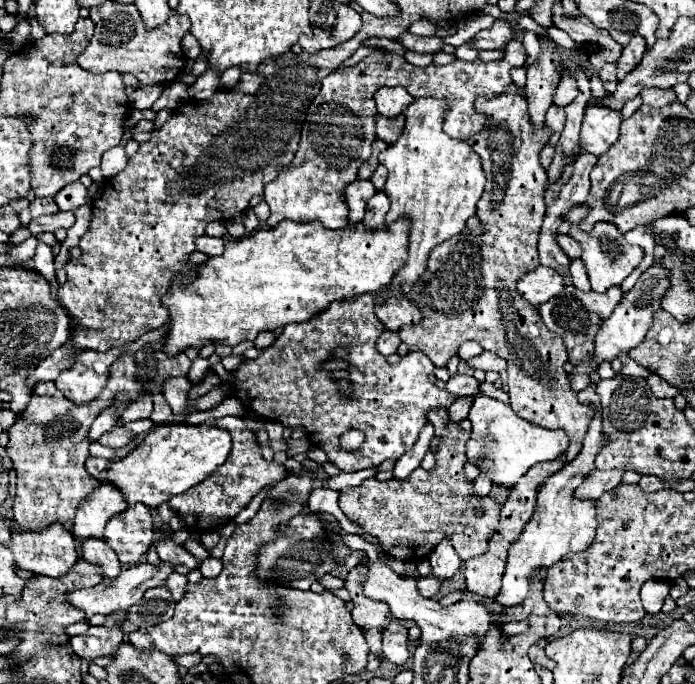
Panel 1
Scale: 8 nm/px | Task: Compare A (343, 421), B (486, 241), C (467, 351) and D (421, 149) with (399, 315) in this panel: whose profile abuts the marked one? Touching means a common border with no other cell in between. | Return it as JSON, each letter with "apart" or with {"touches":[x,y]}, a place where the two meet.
{"A":{"touches":[378,317]},"B":{"touches":[421,310]},"C":"apart","D":{"touches":[392,297]}}

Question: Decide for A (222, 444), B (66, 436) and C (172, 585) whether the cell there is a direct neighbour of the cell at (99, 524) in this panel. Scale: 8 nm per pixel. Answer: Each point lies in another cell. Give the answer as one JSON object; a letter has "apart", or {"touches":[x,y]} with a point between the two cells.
{"A":{"touches":[119,492]},"B":{"touches":[81,503]},"C":"apart"}

